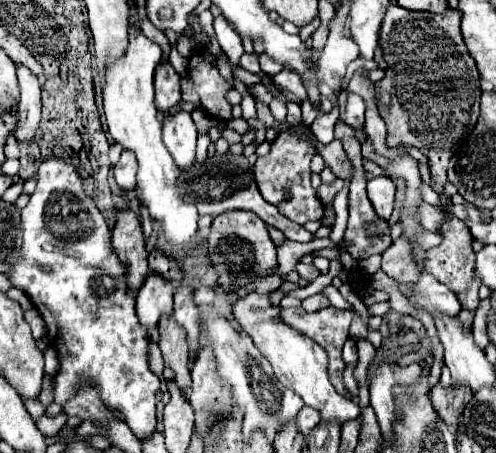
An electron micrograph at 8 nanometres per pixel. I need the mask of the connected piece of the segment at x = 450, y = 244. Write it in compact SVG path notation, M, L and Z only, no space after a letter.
M450 214L448 222L440 228L440 234L444 236L442 244L436 248L430 248L430 252L426 254L426 268L442 282L446 284L460 300L464 310L476 312L480 300L478 300L478 288L480 288L480 278L474 274L474 258L476 254L472 252L472 234L466 228L466 224L462 220L458 220L456 216Z

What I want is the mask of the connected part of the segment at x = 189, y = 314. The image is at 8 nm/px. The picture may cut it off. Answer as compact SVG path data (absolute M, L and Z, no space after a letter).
M180 286L174 294L174 320L186 330L186 342L192 352L200 350L200 328L198 328L198 308L192 302L192 286Z

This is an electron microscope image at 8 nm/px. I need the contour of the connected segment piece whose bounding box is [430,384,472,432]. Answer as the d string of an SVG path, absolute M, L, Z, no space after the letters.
M436 384L430 390L430 398L432 398L432 406L436 410L436 414L454 430L458 432L460 428L460 416L464 406L470 402L472 394L466 386L460 388L444 388L440 384Z

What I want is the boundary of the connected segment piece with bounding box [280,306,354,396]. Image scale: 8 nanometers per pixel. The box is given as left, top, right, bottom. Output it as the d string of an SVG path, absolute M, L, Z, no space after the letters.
M301 306L297 308L281 309L280 320L286 322L288 326L296 328L298 332L302 332L304 336L312 338L316 344L320 344L326 354L328 354L328 374L330 374L330 382L334 384L334 388L340 392L340 394L348 394L348 390L344 388L342 384L342 370L346 368L346 364L342 362L342 346L344 342L350 338L350 322L354 318L354 310L338 310L334 306L328 306L328 308L322 308L318 312L306 312Z

